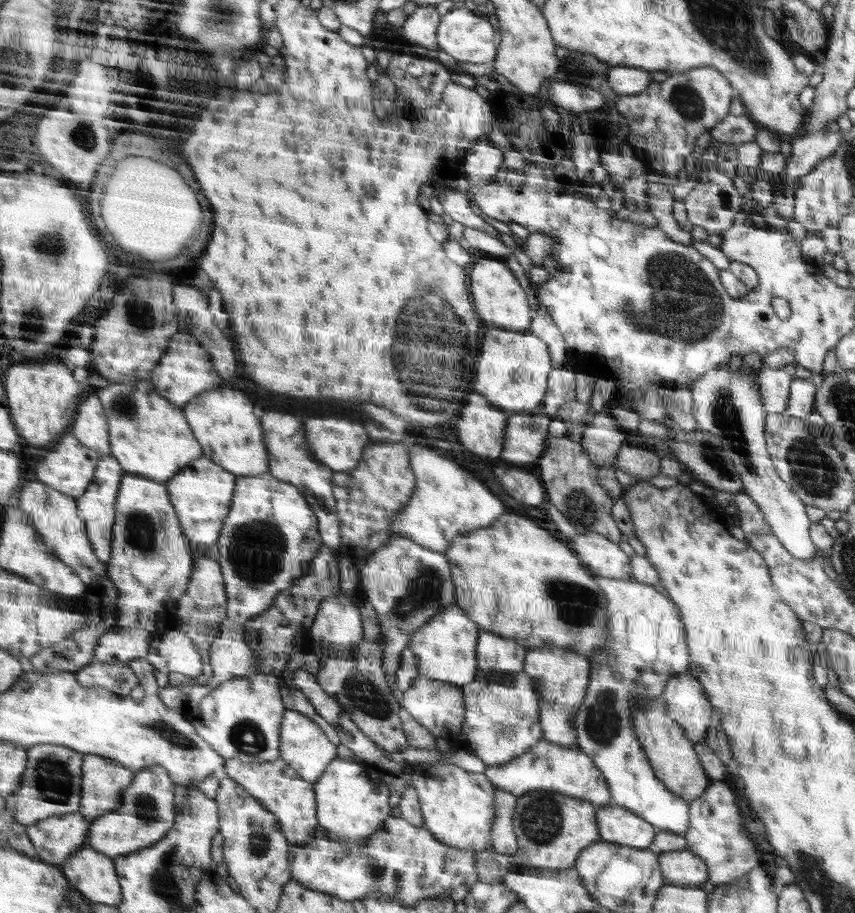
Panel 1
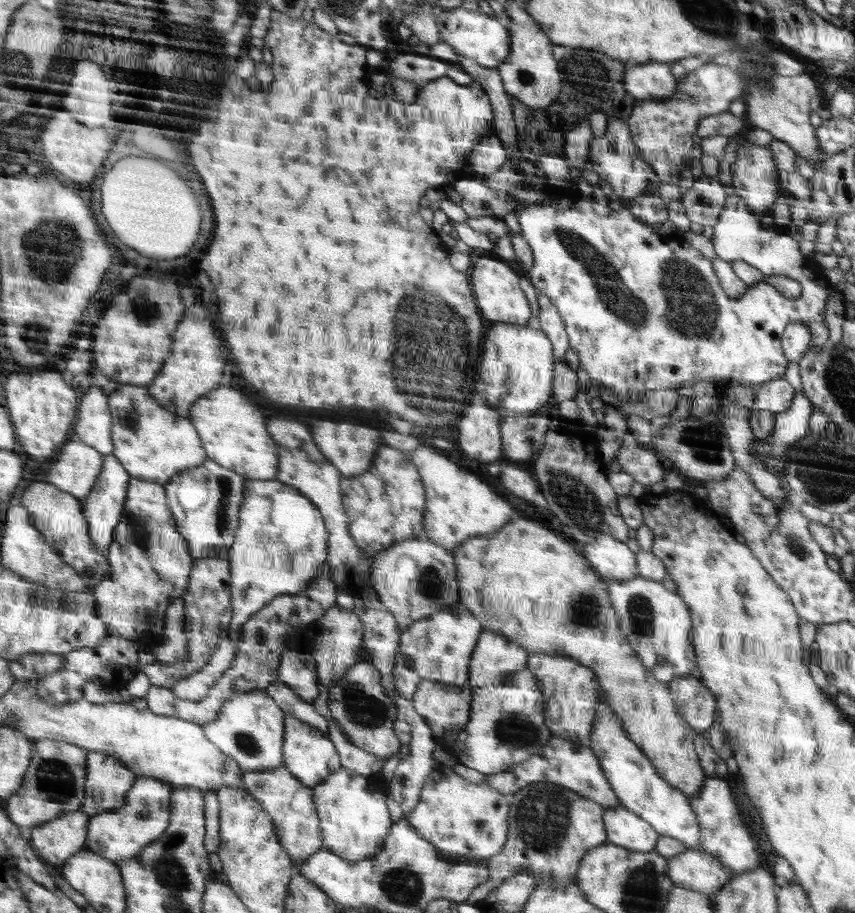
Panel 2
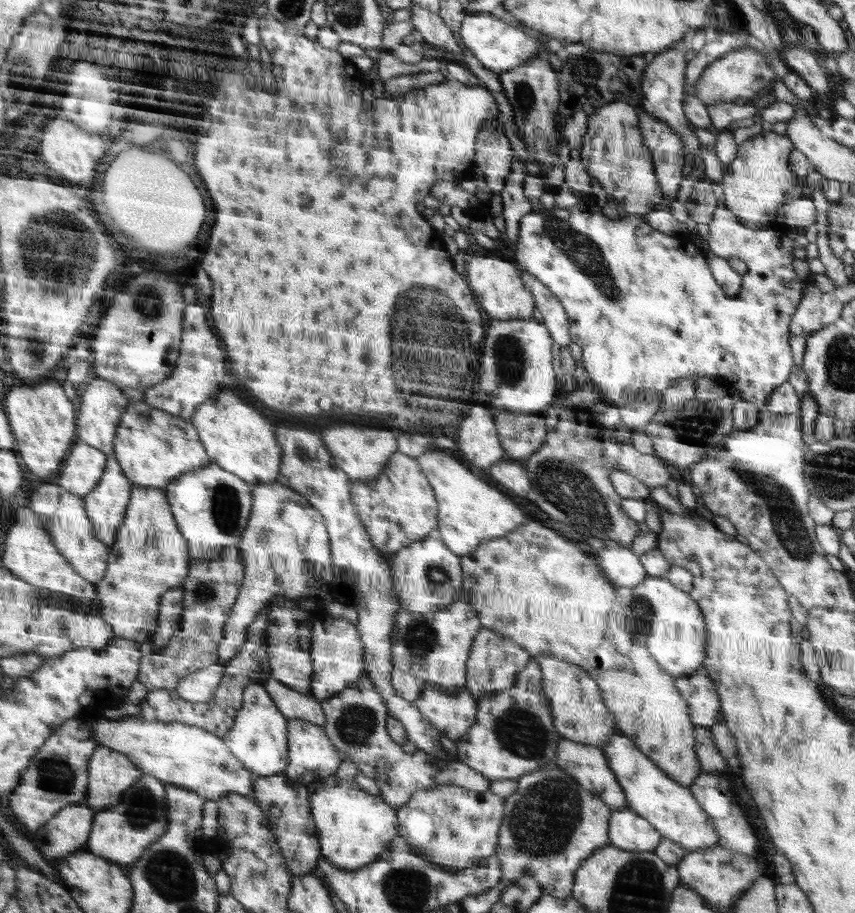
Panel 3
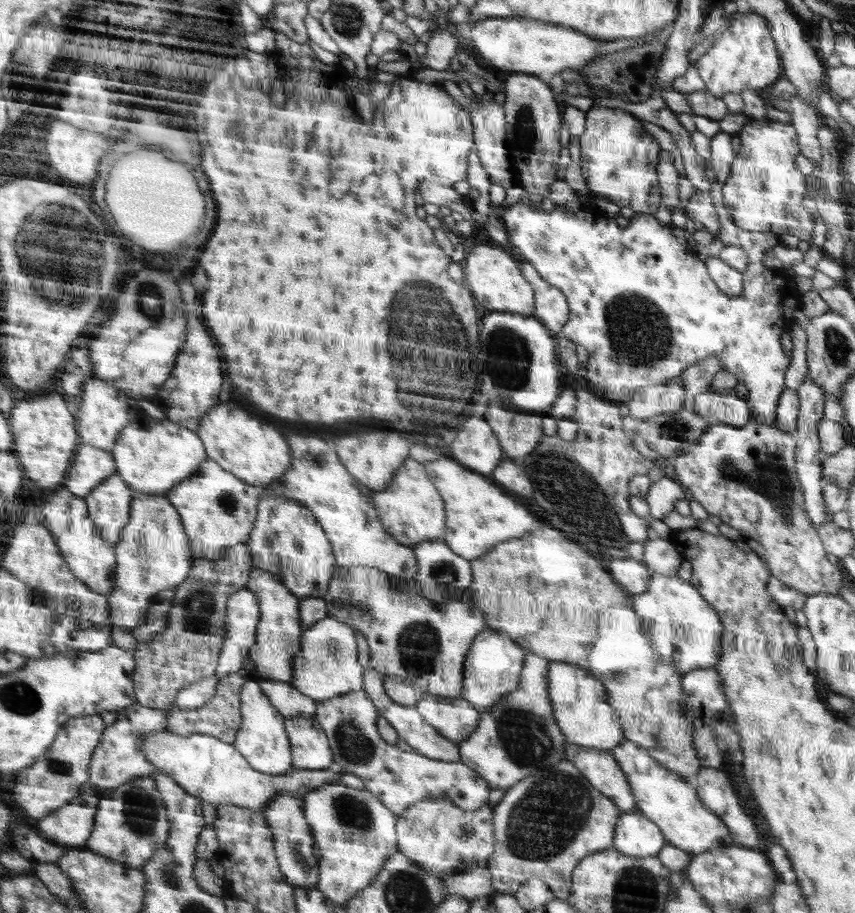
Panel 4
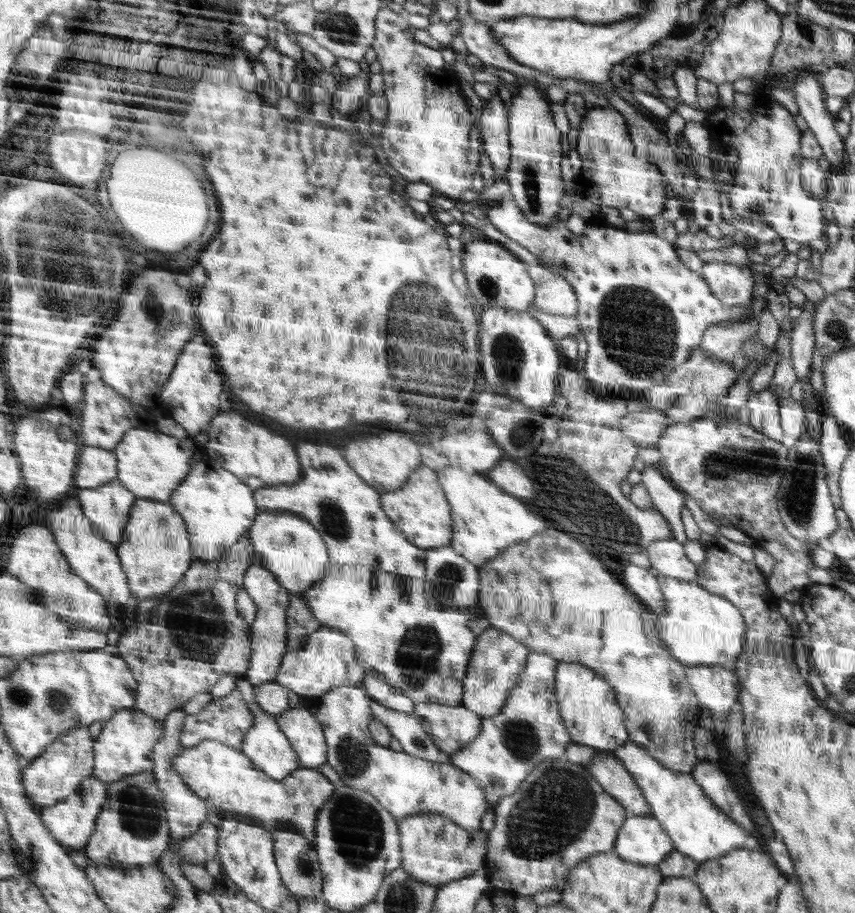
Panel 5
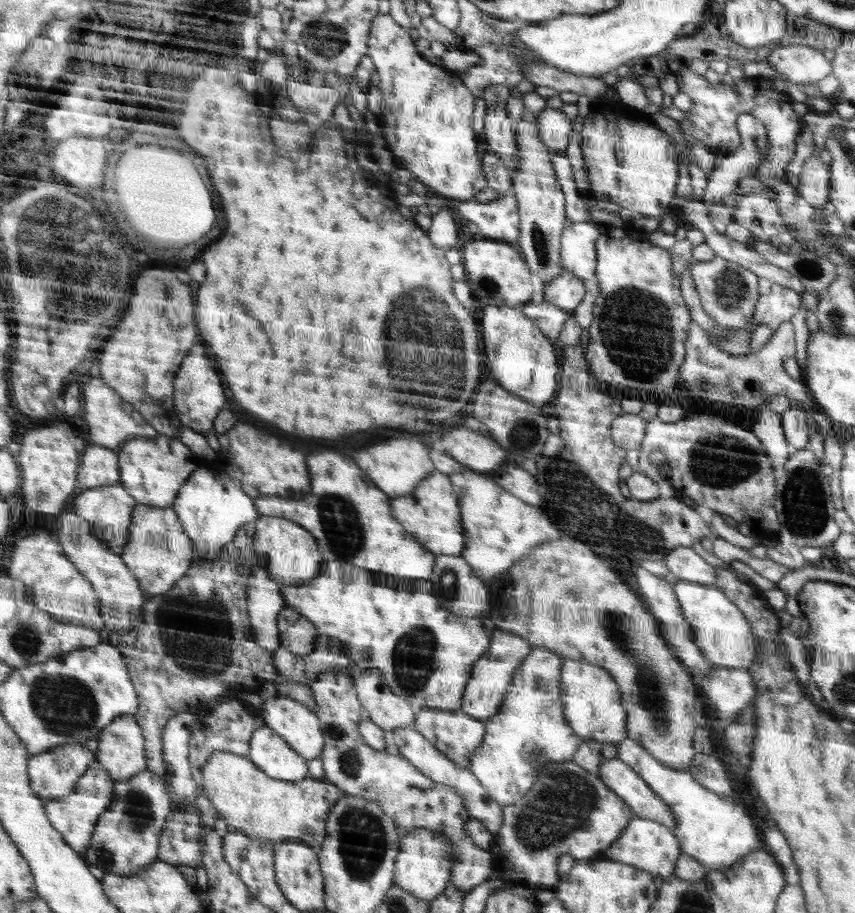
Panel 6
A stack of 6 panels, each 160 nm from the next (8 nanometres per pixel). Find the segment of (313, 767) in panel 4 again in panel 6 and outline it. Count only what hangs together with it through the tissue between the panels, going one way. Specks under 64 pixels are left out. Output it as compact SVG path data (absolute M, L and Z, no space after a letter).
M276 697L258 708L268 728L273 728L300 756L306 760L318 758L325 746L319 717L300 701Z

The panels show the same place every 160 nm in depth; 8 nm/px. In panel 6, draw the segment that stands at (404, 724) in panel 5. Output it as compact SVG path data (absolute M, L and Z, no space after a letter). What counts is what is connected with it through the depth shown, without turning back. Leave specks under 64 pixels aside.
M412 725L397 728L393 734L395 738L394 742L399 748L402 757L411 761L430 780L438 784L452 786L456 789L460 797L463 798L463 807L467 809L471 818L479 820L493 836L499 834L501 824L503 824L503 808L490 798L488 792L484 790L483 785L480 784L480 781L472 774L469 768L462 768L451 760L448 760L448 757L444 756L444 753L440 752L427 737L423 736L423 733L418 732Z

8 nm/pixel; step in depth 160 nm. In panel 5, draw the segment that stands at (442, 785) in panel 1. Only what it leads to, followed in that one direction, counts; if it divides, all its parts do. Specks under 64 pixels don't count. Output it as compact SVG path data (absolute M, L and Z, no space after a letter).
M417 814L401 819L400 836L404 845L403 868L414 880L422 884L436 885L439 888L445 883L463 879L486 866L489 841L482 827L476 832L468 832L445 816Z

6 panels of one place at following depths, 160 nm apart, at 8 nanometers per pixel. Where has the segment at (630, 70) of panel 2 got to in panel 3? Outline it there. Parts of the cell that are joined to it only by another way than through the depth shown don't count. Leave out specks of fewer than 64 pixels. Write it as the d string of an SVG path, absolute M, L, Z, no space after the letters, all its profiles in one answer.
M684 39L676 43L674 47L668 48L666 52L660 52L656 56L650 56L649 62L641 74L640 88L644 100L638 109L643 110L650 116L655 116L658 120L665 122L670 128L678 132L684 141L684 148L688 148L688 154L692 154L694 160L699 157L701 145L698 137L693 131L693 127L687 123L687 118L683 113L683 98L685 97L685 68L686 62L686 42Z

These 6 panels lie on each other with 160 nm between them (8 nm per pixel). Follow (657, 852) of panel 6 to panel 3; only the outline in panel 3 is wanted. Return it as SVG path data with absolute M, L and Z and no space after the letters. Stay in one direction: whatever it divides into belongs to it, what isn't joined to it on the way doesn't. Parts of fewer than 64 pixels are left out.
M630 809L611 816L610 844L625 851L654 851L663 840L651 821Z

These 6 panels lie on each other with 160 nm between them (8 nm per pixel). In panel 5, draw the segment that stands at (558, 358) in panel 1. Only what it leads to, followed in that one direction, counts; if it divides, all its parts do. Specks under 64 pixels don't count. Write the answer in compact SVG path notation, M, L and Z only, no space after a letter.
M538 265L529 266L528 273L537 284L534 306L542 312L574 317L579 310L579 300L572 284L562 275L557 275Z

